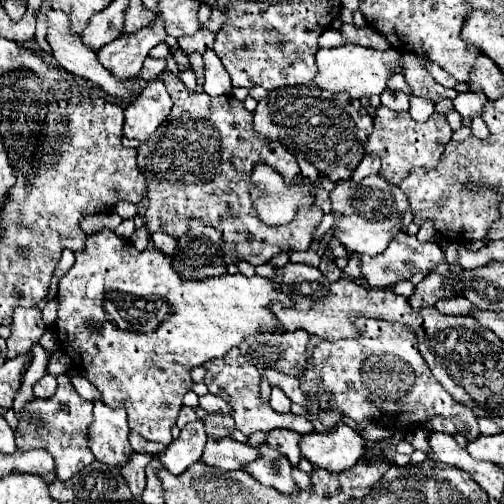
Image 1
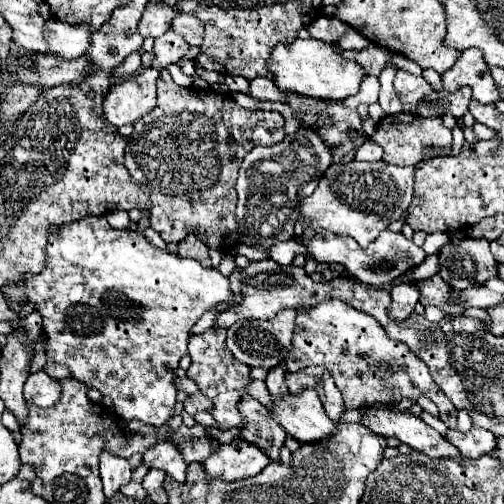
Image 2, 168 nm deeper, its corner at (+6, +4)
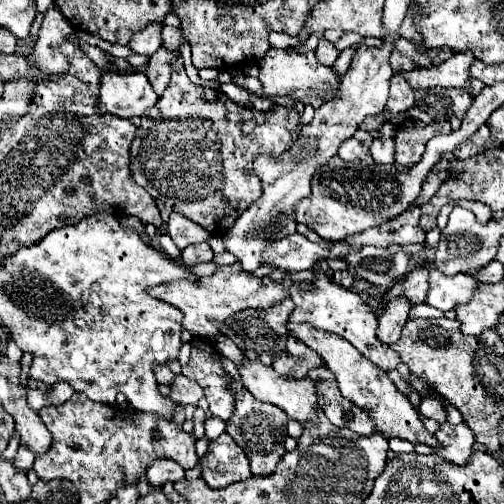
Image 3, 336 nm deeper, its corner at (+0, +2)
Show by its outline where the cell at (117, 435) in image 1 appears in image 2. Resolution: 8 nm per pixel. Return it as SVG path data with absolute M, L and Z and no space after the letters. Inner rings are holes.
M103 450L99 454L101 460L101 480L103 480L103 492L107 498L111 498L113 494L119 492L121 484L129 482L131 476L131 466L125 458L115 456L109 450Z

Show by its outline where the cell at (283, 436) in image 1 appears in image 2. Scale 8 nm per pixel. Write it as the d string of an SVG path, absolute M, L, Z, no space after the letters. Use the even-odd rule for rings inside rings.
M245 396L245 400L241 400L241 414L245 418L241 438L257 444L259 448L265 448L271 460L277 462L279 452L285 446L285 430L273 420L269 410L251 396Z

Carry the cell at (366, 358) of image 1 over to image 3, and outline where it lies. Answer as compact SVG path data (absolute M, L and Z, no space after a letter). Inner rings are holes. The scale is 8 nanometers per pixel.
M319 262L313 266L313 282L309 282L309 288L291 294L291 300L295 304L289 322L311 322L311 326L319 326L323 330L333 330L335 334L341 334L345 340L357 346L357 350L369 358L373 364L377 364L383 370L395 370L399 364L399 354L395 354L387 344L379 342L375 336L377 330L377 316L373 310L361 300L361 296L333 284L327 274L321 270Z

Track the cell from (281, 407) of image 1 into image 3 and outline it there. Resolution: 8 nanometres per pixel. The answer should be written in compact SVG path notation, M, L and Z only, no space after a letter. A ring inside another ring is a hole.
M293 336L287 338L285 352L281 352L273 360L273 368L277 372L281 372L281 374L295 374L295 378L307 376L307 372L317 368L317 366L325 366L323 358L319 354L315 354L311 348L303 346L303 342L295 340Z

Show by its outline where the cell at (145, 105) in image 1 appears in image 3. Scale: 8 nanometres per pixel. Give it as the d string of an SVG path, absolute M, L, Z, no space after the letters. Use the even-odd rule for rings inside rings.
M105 70L101 74L101 94L99 94L99 110L111 112L119 118L141 116L147 108L155 106L157 96L147 84L143 72L121 74L113 70Z

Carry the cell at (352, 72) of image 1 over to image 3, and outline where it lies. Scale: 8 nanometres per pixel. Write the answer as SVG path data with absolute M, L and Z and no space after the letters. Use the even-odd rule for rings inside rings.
M271 48L255 64L259 68L257 78L261 80L261 86L263 86L261 98L289 96L289 98L295 98L295 100L299 100L303 104L311 104L313 108L317 108L321 104L321 100L325 100L327 86L329 86L331 94L335 94L335 90L339 88L339 78L335 78L333 68L319 64L317 58L315 58L315 52L307 52L307 54L301 56L301 54L289 54L287 50L275 50L275 48Z

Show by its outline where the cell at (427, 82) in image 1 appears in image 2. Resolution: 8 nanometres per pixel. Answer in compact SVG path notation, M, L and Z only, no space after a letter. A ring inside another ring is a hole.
M397 70L397 76L395 76L393 84L395 84L397 96L403 104L417 104L425 96L435 92L433 86L423 76L415 76L415 74L409 74L405 70Z

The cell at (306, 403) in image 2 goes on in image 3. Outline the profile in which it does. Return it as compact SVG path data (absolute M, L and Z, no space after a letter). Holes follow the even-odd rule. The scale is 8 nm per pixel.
M243 356L243 366L237 370L241 376L243 386L259 400L263 402L271 402L279 408L283 408L291 418L299 420L301 424L305 424L307 420L315 420L315 406L317 406L317 392L315 392L315 384L311 382L311 378L293 378L293 376L281 376L273 370L273 366L265 366L259 360L249 360L247 356Z

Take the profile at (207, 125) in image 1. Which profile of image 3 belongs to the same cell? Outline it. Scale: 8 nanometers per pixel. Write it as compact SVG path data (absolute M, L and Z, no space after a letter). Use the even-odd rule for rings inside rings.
M175 52L171 62L171 82L159 102L141 116L141 124L129 150L133 180L153 196L157 208L161 210L161 234L167 234L167 220L171 212L183 214L191 222L209 230L213 236L225 234L233 226L235 218L239 218L239 214L243 214L243 210L247 210L247 206L263 194L261 180L253 172L255 156L273 154L279 158L285 150L289 150L291 134L297 124L299 112L295 108L275 106L273 112L249 110L229 100L221 90L193 84L185 74L179 52Z

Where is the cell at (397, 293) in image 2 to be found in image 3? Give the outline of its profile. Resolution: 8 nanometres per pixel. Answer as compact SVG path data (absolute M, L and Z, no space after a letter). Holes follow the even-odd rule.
M395 300L387 304L387 310L379 314L379 328L377 328L377 338L385 344L393 344L401 338L401 330L409 318L411 302Z

